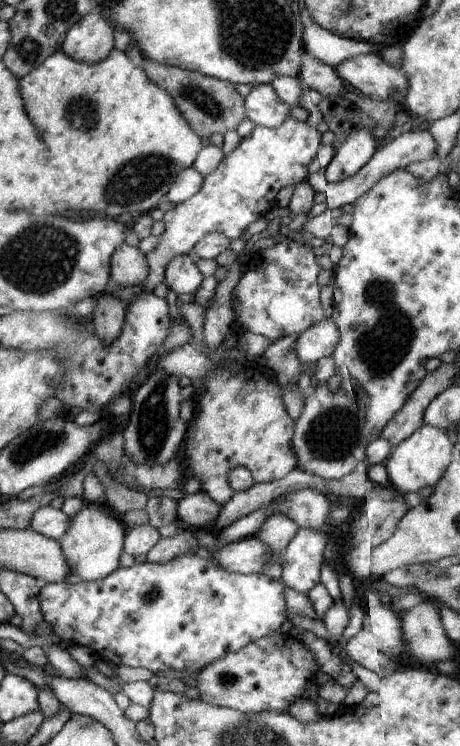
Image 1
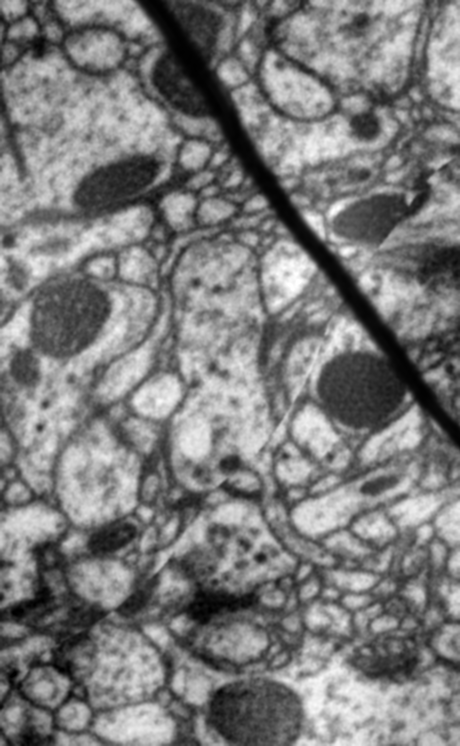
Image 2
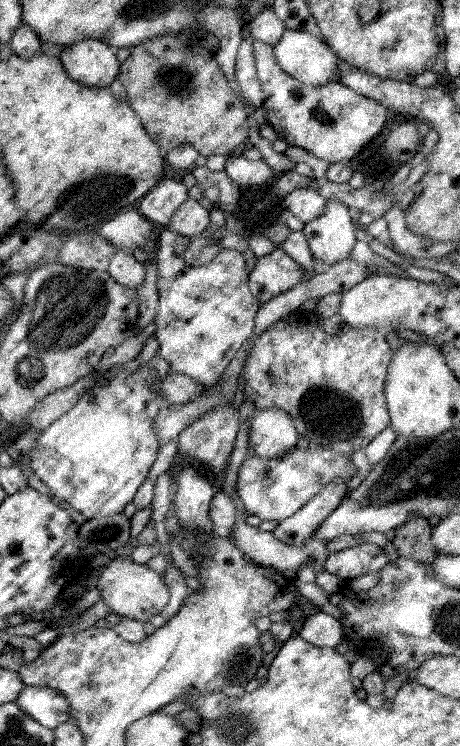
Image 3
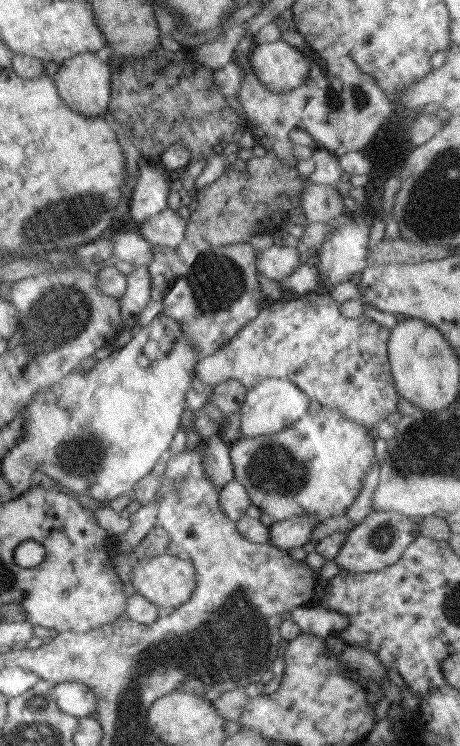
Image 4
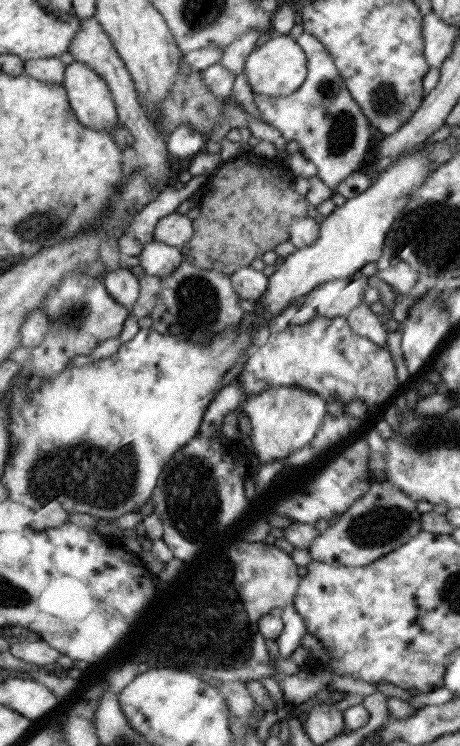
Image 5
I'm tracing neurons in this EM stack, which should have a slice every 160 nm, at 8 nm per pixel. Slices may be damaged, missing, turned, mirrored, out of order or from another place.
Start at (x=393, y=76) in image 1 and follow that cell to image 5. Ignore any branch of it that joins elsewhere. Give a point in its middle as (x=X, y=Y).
(x=277, y=68)

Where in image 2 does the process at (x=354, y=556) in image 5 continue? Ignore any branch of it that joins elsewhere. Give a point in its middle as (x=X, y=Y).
(x=373, y=528)

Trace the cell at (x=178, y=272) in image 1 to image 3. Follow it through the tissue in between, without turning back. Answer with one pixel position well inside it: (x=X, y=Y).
(x=165, y=197)

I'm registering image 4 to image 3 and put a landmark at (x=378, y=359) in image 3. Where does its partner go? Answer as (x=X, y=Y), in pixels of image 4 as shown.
(x=388, y=347)

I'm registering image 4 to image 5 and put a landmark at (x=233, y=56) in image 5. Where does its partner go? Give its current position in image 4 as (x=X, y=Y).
(x=229, y=56)

